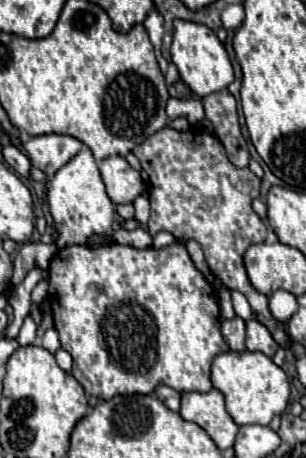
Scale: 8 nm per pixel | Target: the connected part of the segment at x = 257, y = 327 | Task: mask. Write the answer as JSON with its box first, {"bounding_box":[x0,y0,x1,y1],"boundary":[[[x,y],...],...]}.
{"bounding_box":[245,321,279,357],"boundary":[[[245,321],[245,327],[247,327],[247,341],[245,341],[247,349],[249,351],[261,351],[267,357],[273,357],[275,351],[279,349],[279,345],[273,341],[267,327],[261,325],[259,321]]]}

